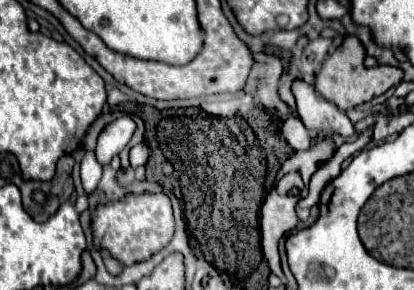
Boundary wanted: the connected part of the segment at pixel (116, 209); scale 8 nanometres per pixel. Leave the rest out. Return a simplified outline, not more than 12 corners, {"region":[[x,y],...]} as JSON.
{"region":[[163,194],[97,206],[95,248],[123,264],[149,258],[173,236]]}

